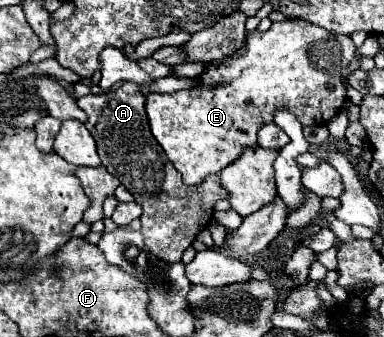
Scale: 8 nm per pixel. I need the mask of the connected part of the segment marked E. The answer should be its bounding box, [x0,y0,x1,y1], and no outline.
[146,20,356,184]

